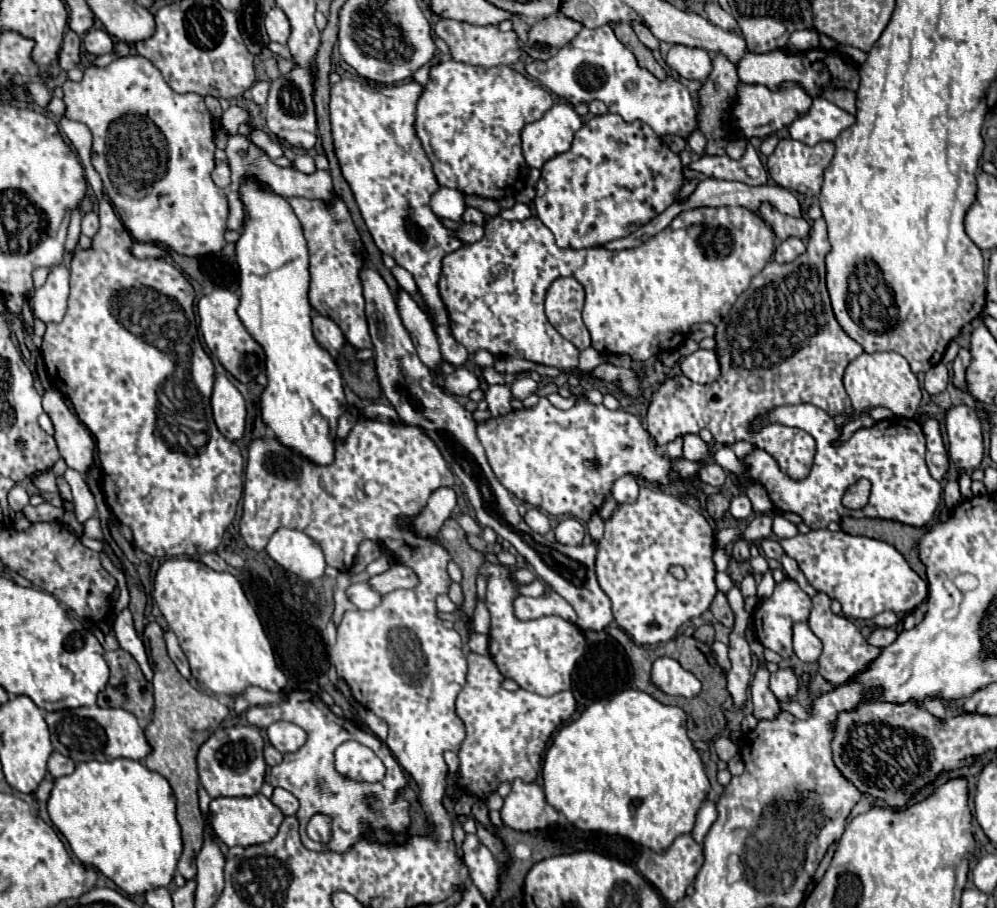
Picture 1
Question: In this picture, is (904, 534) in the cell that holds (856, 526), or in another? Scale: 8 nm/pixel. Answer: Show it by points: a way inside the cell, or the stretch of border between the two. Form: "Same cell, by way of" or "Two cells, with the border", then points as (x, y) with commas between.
Same cell, by way of (880, 531)

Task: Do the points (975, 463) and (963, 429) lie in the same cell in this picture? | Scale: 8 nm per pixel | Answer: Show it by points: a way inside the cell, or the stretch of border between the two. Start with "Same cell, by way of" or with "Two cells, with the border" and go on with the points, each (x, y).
Same cell, by way of (969, 438)

